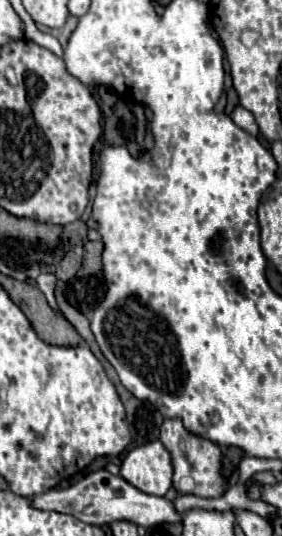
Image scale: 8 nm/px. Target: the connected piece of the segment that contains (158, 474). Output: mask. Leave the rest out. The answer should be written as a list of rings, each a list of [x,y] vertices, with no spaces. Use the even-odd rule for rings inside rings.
[[[161,440],[133,448],[121,462],[121,476],[137,490],[165,496],[173,486],[173,462]]]

